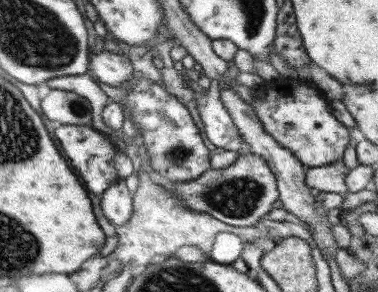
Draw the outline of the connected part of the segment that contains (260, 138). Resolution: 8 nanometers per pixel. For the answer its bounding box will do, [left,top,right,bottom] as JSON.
[220,89,340,259]

